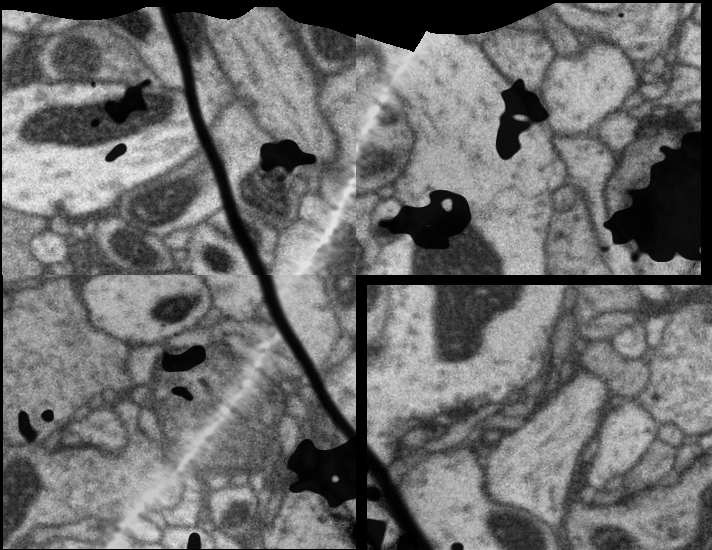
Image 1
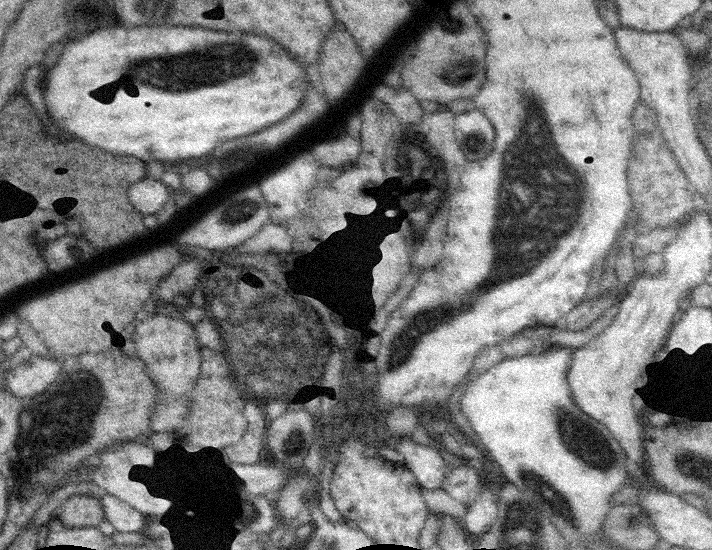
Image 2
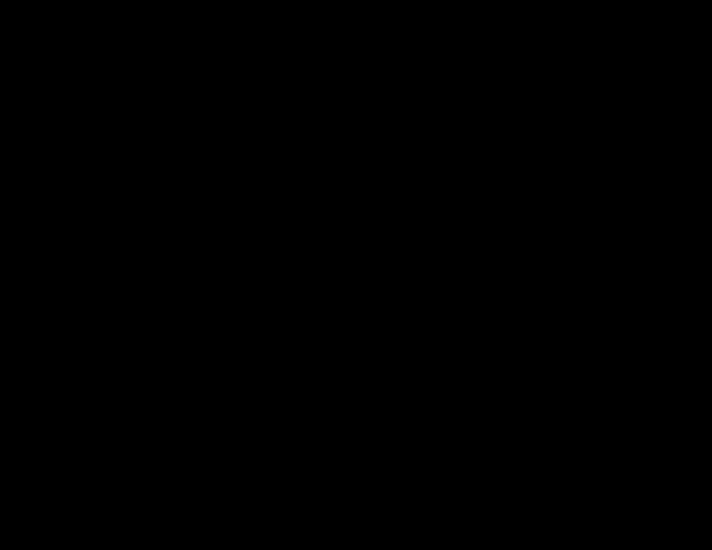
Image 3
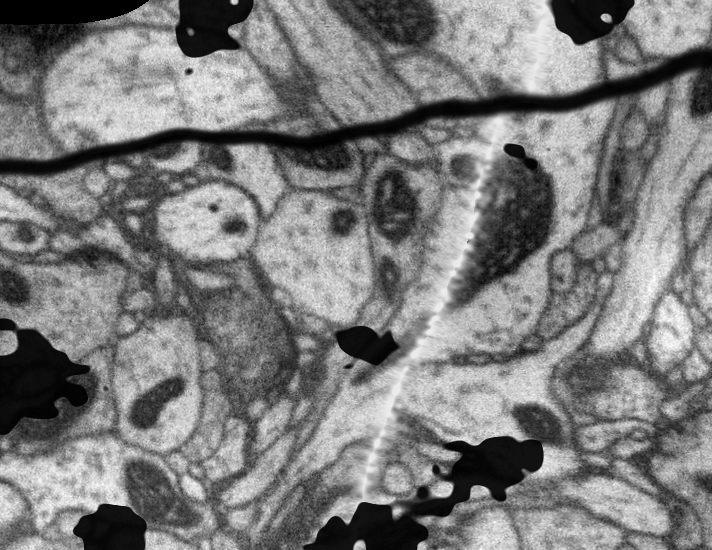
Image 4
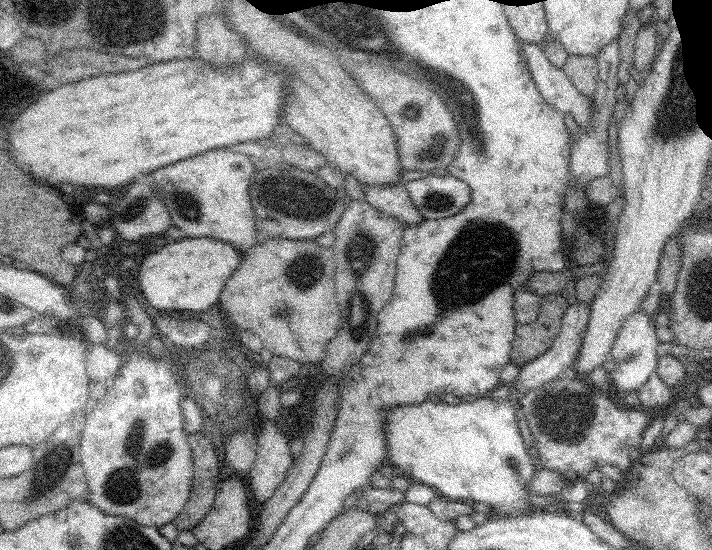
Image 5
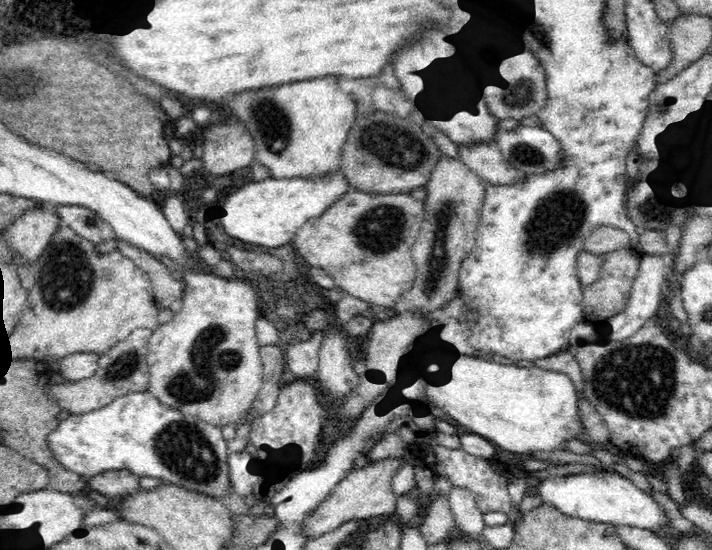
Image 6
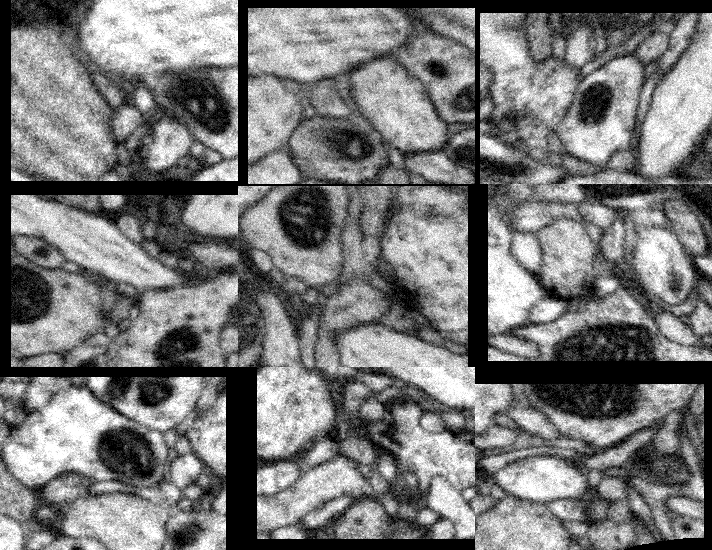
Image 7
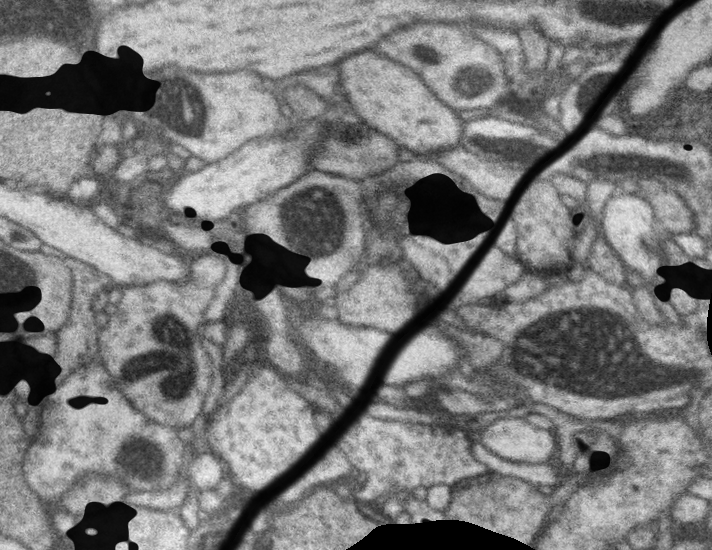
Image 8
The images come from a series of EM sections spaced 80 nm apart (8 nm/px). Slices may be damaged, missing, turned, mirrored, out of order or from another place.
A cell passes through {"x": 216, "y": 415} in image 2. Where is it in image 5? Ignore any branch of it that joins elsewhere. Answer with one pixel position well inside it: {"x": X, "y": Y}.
{"x": 204, "y": 486}

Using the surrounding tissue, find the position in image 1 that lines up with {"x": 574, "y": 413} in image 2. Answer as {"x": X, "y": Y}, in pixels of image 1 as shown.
{"x": 499, "y": 495}

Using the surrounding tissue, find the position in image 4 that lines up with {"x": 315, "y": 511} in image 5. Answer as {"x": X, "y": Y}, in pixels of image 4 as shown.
{"x": 313, "y": 450}

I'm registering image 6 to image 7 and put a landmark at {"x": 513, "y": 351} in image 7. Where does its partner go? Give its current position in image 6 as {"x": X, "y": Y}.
{"x": 549, "y": 368}

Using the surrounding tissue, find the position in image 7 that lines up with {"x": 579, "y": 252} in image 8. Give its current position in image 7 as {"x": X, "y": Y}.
{"x": 602, "y": 269}

